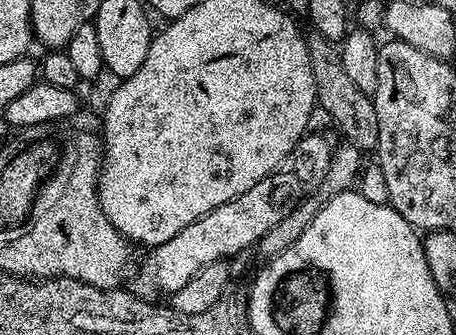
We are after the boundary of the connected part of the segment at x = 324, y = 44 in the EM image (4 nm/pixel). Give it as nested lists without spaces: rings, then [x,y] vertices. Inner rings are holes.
[[[311,31],[306,36],[306,49],[312,66],[312,82],[314,83],[314,94],[317,107],[323,108],[330,115],[331,121],[342,131],[341,139],[345,143],[356,146],[364,154],[370,154],[378,147],[380,138],[380,122],[376,122],[376,106],[373,99],[366,96],[348,78],[344,71],[344,62],[340,62],[340,51],[335,41],[328,40],[319,32]]]

